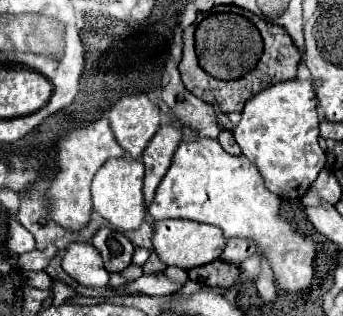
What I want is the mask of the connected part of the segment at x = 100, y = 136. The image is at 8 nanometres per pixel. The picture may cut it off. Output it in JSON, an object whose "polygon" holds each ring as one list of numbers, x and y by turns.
{"polygon":[[101,117,99,121,95,121,83,129,75,129,59,139,59,147,57,147,59,173,55,175,55,179,47,191,49,213,55,223,63,225,65,229,81,229,89,221,89,215,93,209,91,195,89,195,91,179,97,173,97,169,107,159,113,159,113,157,125,157,125,151,123,151,123,147,119,147,119,143,109,127,109,121,105,117]]}

